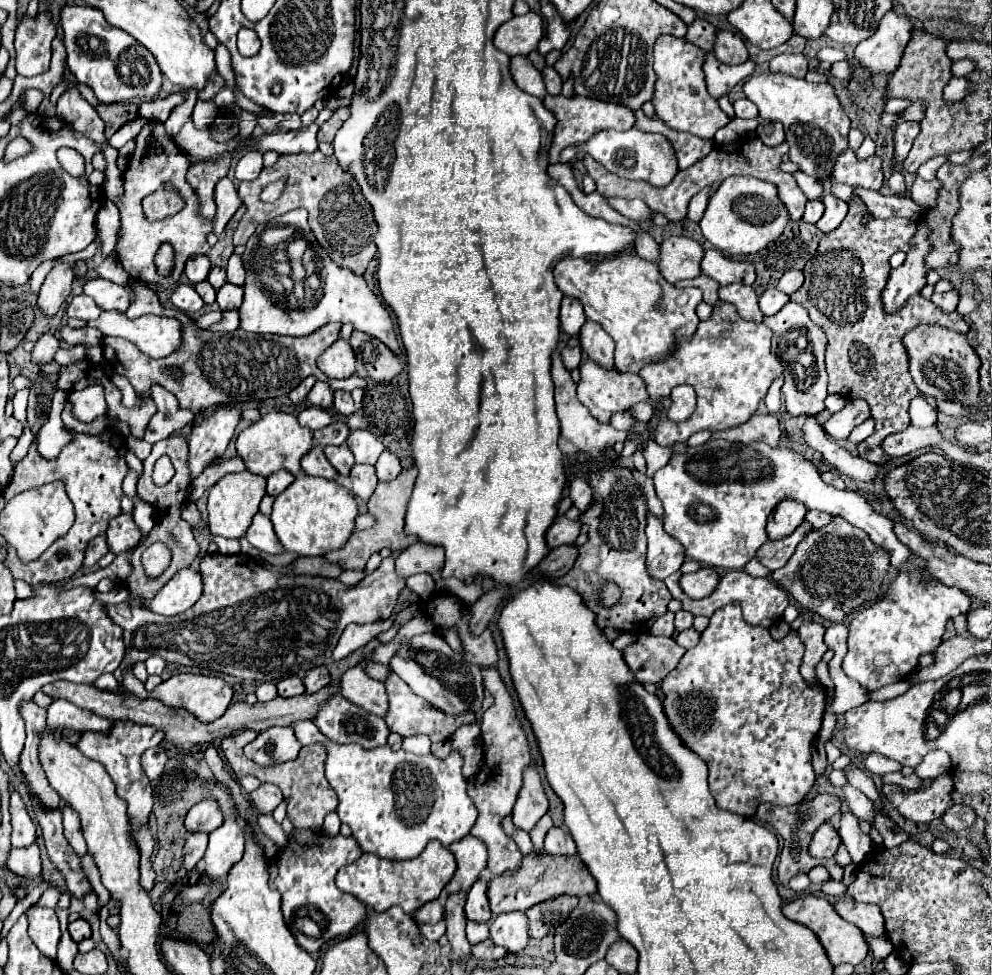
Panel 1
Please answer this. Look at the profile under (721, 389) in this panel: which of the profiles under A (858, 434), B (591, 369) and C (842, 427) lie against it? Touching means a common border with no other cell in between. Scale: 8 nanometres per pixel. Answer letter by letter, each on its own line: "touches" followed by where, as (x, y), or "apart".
A: apart
B: touches (645, 386)
C: apart

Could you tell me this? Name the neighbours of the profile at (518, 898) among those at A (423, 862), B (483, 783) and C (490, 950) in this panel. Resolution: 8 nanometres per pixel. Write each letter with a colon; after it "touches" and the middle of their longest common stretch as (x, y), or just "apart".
A: apart
B: touches (514, 871)
C: apart

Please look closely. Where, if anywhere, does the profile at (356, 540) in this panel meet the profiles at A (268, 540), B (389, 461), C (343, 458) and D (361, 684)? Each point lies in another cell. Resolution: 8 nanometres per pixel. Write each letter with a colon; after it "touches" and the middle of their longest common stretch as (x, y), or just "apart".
A: apart
B: touches (391, 479)
C: apart
D: apart

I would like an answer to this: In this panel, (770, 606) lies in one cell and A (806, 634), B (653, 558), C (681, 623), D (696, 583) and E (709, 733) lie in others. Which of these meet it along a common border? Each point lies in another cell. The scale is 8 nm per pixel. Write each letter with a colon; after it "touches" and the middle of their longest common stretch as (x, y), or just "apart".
A: apart
B: touches (670, 574)
C: touches (689, 611)
D: touches (693, 597)
E: touches (742, 615)

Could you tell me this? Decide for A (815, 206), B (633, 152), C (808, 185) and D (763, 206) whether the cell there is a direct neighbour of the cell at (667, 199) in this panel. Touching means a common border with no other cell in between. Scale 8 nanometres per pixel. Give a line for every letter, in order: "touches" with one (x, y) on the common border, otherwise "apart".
A: touches (804, 209)
B: touches (628, 178)
C: touches (799, 186)
D: touches (764, 181)

